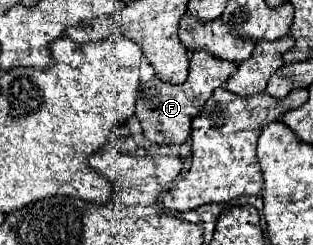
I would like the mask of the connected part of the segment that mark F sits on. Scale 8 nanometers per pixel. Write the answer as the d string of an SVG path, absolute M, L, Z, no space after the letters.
M193 52L187 82L167 84L165 80L159 80L159 76L153 76L149 82L143 82L139 86L135 114L143 126L145 138L165 146L183 144L189 138L191 120L201 112L203 104L211 98L213 90L227 82L235 70L237 64L231 64L229 60L215 60L215 56L207 56L207 52Z

